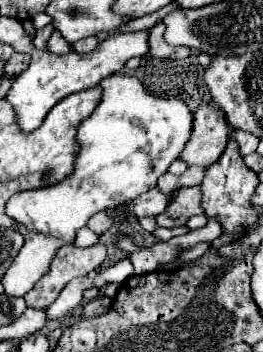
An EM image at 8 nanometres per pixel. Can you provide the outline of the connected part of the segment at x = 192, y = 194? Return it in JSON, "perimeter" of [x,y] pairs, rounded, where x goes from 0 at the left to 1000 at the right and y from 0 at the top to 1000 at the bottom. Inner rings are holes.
{"perimeter":[[[734,528],[734,534],[688,534],[658,551],[635,597],[620,608],[605,608],[589,625],[605,642],[627,648],[658,648],[658,642],[696,642],[711,636],[711,625],[741,608],[772,608],[764,591],[764,534]]]}

